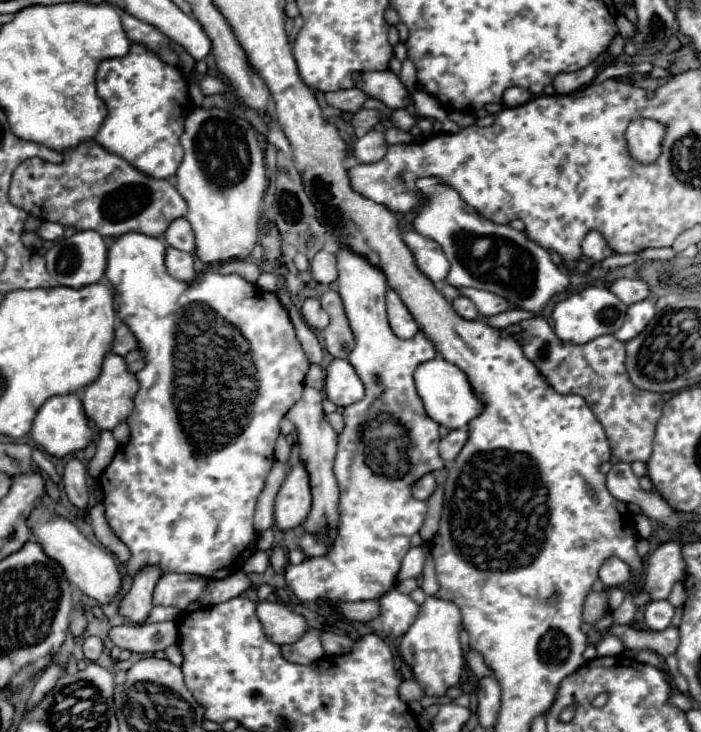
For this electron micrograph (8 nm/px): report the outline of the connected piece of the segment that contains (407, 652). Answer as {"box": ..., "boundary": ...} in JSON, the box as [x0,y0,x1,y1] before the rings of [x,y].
{"box":[400,596,464,698],"boundary":[[[428,596],[426,602],[420,606],[420,614],[404,634],[400,652],[404,660],[410,664],[416,682],[422,686],[424,696],[444,698],[446,690],[460,682],[460,674],[464,668],[464,656],[460,646],[460,610],[452,602],[444,602],[436,596]]]}

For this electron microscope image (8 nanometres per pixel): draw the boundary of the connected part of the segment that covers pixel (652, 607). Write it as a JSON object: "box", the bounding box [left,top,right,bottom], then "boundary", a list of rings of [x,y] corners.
{"box":[646,600,674,630],"boundary":[[[666,600],[646,604],[646,626],[650,630],[668,628],[672,616],[674,616],[674,606],[670,602],[666,602]]]}

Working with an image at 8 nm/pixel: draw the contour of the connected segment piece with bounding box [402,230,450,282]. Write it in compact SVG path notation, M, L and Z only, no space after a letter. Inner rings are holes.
M414 230L402 232L402 240L414 254L416 266L424 276L428 276L432 282L440 282L446 278L450 266L448 266L448 260L444 258L440 246L436 246L436 242L420 236Z

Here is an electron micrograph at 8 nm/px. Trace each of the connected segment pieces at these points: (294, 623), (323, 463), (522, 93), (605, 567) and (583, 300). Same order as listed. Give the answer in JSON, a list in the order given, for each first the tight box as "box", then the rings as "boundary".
[{"box":[256,602,306,644],"boundary":[[[258,602],[256,616],[274,644],[292,644],[306,632],[306,620],[278,602]]]},{"box":[286,386,338,534],"boundary":[[[304,386],[302,398],[288,410],[286,418],[290,418],[298,430],[300,458],[308,466],[310,486],[312,486],[312,510],[310,510],[310,514],[302,526],[306,532],[312,532],[312,534],[320,534],[320,530],[324,530],[324,528],[334,530],[338,524],[338,484],[336,484],[332,466],[334,466],[334,456],[336,456],[338,434],[334,432],[334,428],[324,418],[322,392],[316,392],[314,388]]]},{"box":[504,88,532,106],"boundary":[[[508,88],[504,92],[504,104],[506,106],[522,106],[532,98],[532,94],[524,88]]]},{"box":[600,558,630,588],"boundary":[[[608,558],[600,568],[600,580],[606,588],[620,586],[630,580],[630,566],[620,558]]]},{"box":[552,286,628,344],"boundary":[[[590,286],[590,288],[582,290],[580,294],[572,294],[570,298],[556,304],[556,308],[552,312],[554,332],[560,340],[564,340],[568,344],[586,344],[598,336],[614,334],[624,324],[626,310],[628,310],[628,306],[608,288]]]}]

